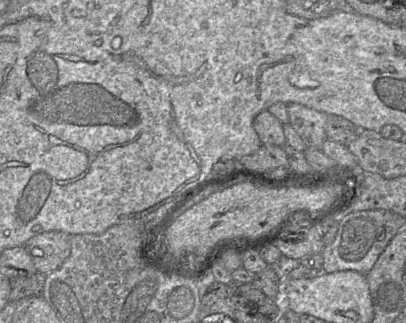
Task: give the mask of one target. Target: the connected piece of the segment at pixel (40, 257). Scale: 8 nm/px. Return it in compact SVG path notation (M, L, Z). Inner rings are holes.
M47 231L34 235L23 245L36 271L48 274L58 269L70 255L70 235L63 231Z

